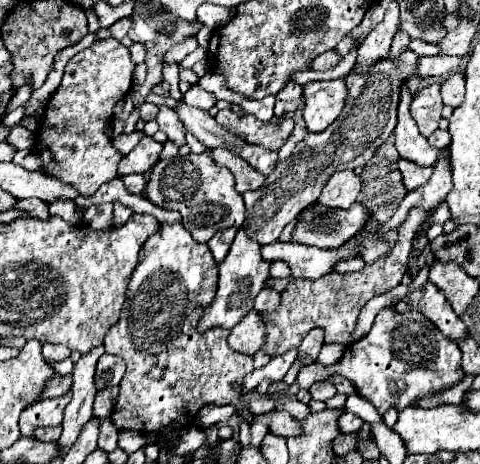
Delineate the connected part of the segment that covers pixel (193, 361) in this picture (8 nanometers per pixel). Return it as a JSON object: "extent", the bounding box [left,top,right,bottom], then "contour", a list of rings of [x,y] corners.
{"extent":[104,224,254,432],"contour":[[[160,224],[160,230],[144,242],[138,254],[138,266],[134,268],[134,274],[128,282],[126,302],[120,320],[114,324],[114,328],[108,330],[104,338],[106,352],[122,356],[128,366],[120,384],[118,400],[110,416],[118,432],[160,432],[170,422],[188,426],[194,422],[198,410],[206,404],[232,404],[242,410],[244,398],[240,394],[240,388],[244,376],[254,370],[252,358],[234,352],[228,346],[228,330],[212,328],[204,334],[196,330],[202,308],[206,308],[212,302],[216,286],[218,264],[212,258],[208,244],[196,242],[182,224]]]}

